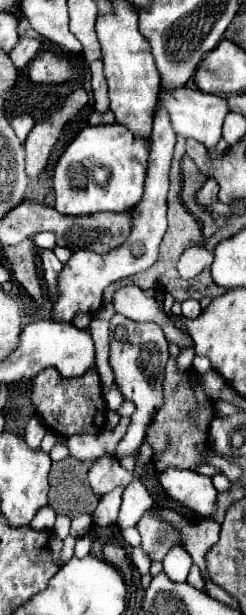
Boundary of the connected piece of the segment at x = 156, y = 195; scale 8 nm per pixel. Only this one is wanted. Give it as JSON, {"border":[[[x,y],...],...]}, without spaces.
{"border":[[[158,103],[154,113],[154,131],[150,137],[150,157],[148,157],[148,171],[146,171],[146,183],[144,183],[144,195],[130,209],[132,213],[132,227],[128,239],[108,251],[108,253],[92,253],[92,251],[76,251],[72,259],[64,265],[60,277],[58,277],[58,289],[60,297],[52,309],[52,317],[60,321],[72,321],[76,313],[96,313],[102,305],[102,291],[112,285],[114,281],[120,281],[124,277],[136,275],[152,267],[158,259],[158,245],[166,233],[166,195],[168,195],[168,171],[170,171],[170,159],[172,149],[176,143],[176,133],[170,125],[170,117],[166,109]]]}

